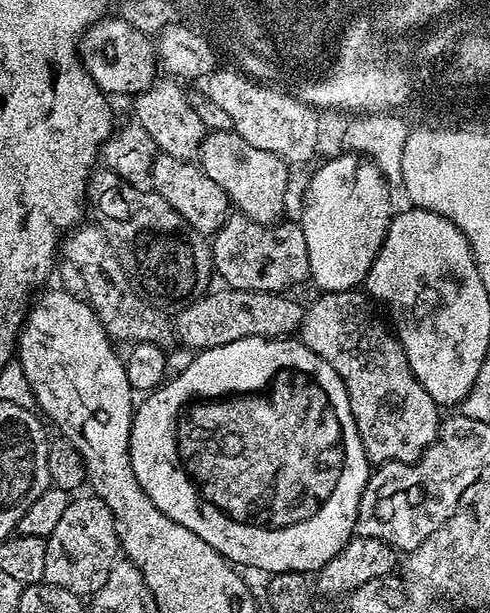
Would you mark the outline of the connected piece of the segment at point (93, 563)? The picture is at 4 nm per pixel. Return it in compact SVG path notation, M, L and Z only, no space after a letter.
M94 493L88 496L88 499L72 498L61 521L57 521L51 534L46 536L46 582L69 589L69 593L80 597L93 597L99 592L121 555L115 515L104 499Z

